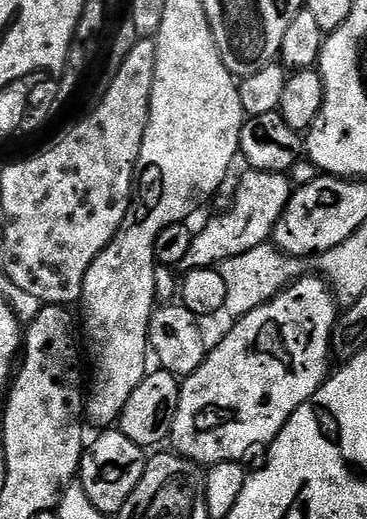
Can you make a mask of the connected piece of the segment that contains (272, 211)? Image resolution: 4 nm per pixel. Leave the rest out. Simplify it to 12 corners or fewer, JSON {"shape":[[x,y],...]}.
{"shape":[[246,170],[230,212],[199,231],[215,261],[267,243],[292,195],[280,172]]}

